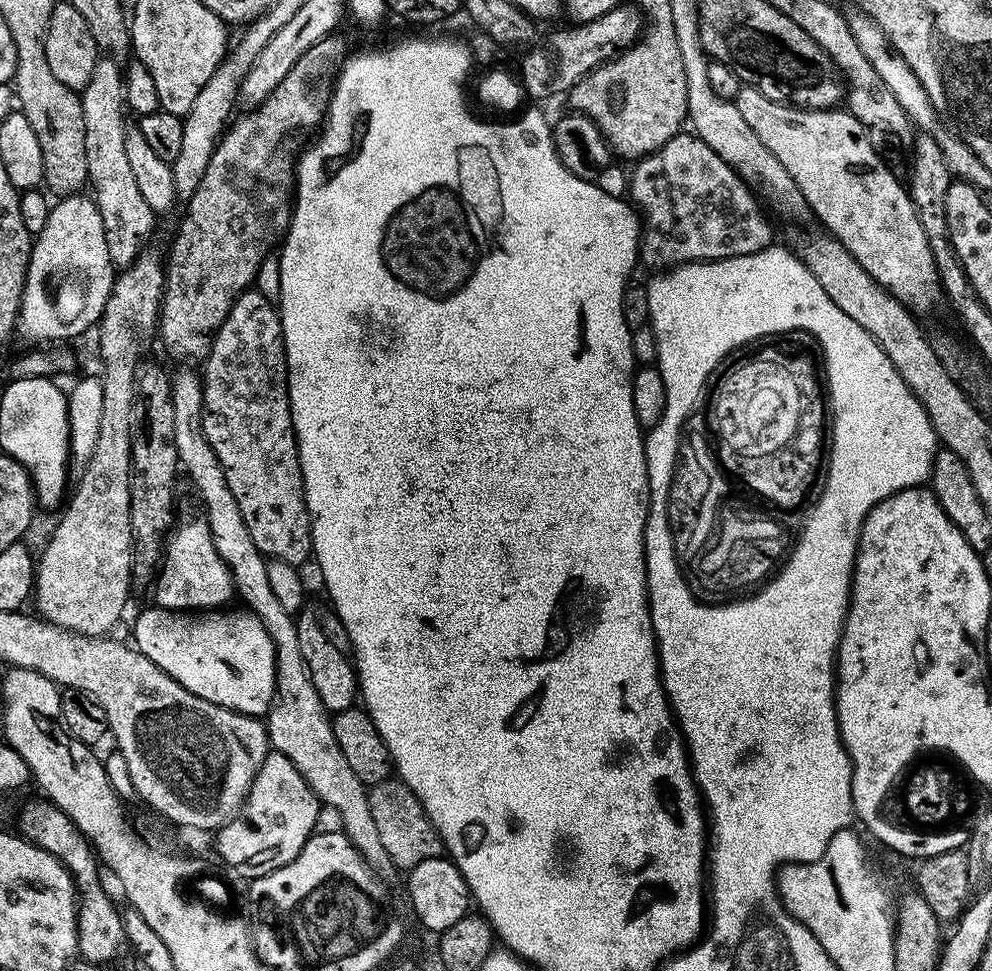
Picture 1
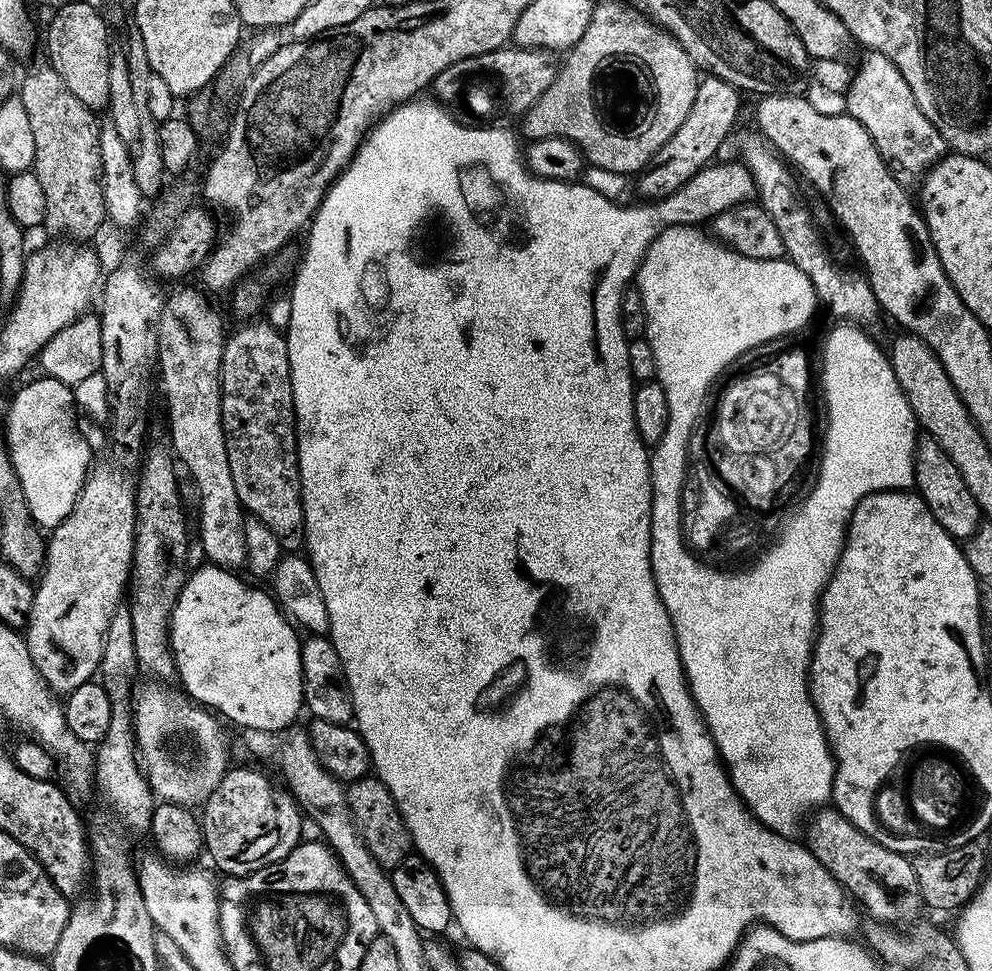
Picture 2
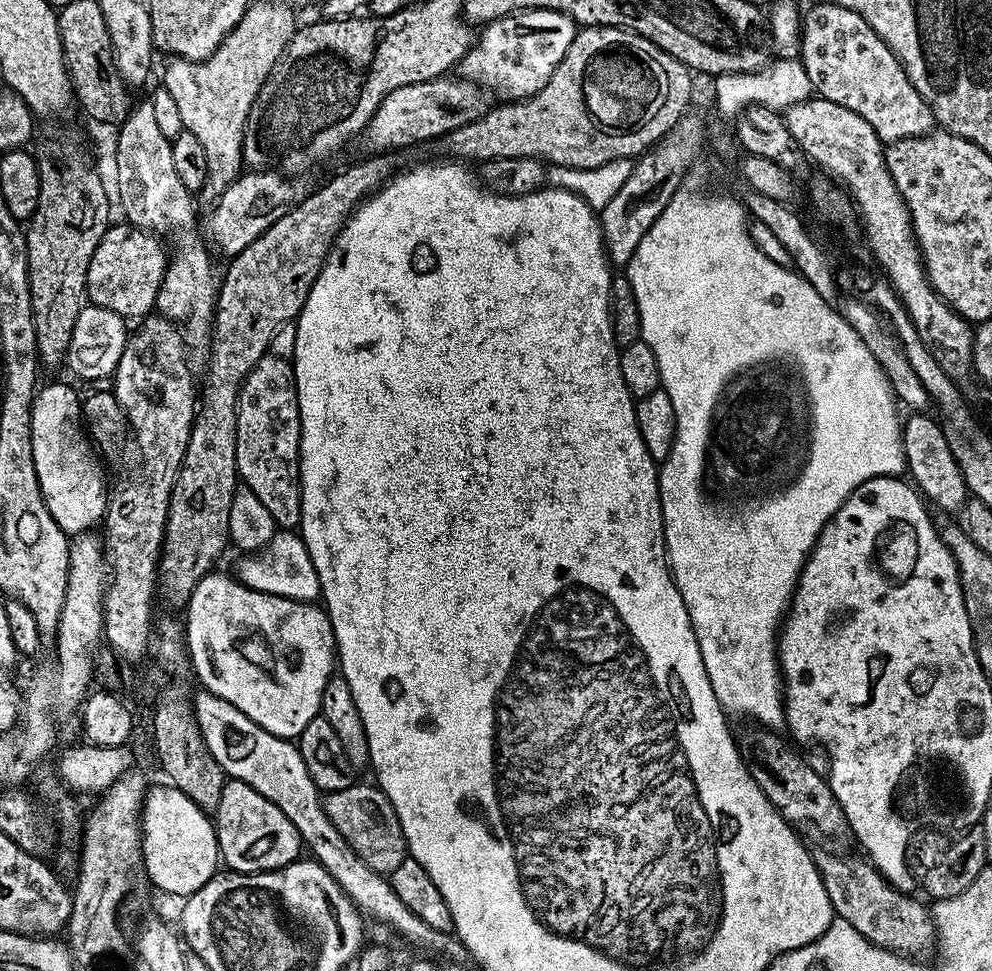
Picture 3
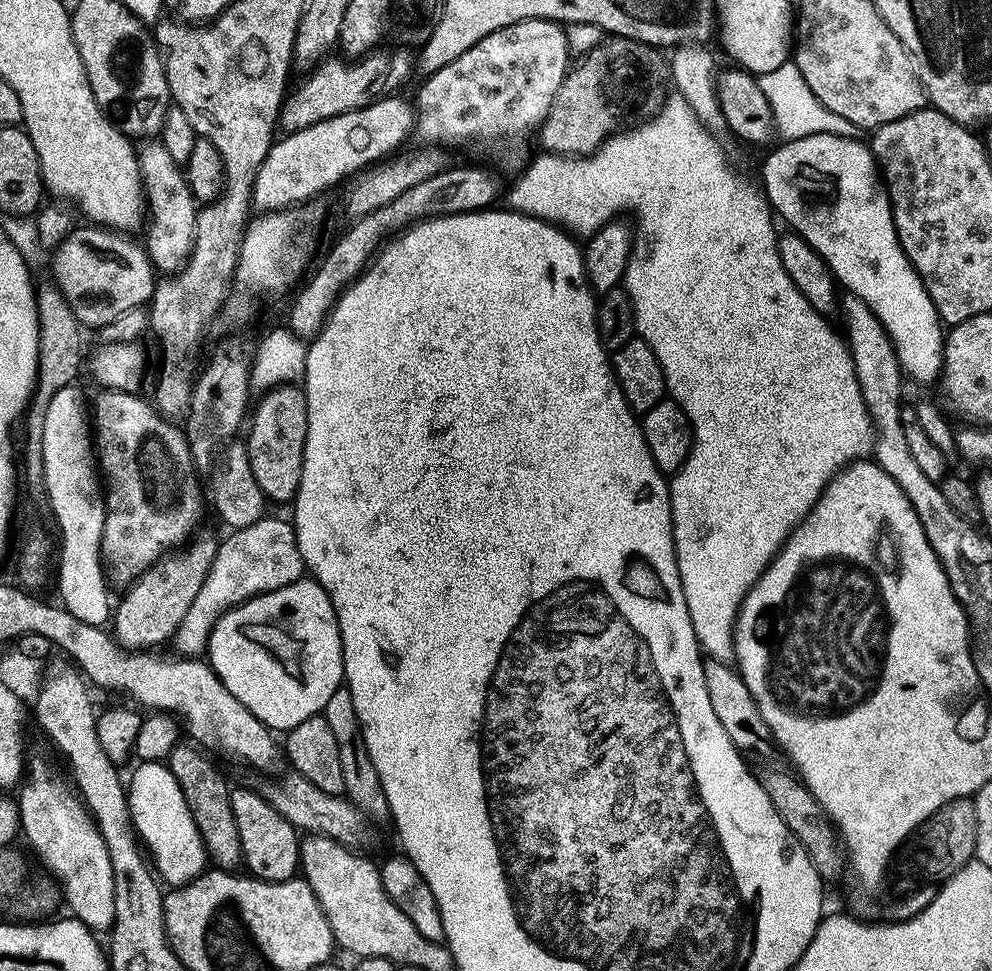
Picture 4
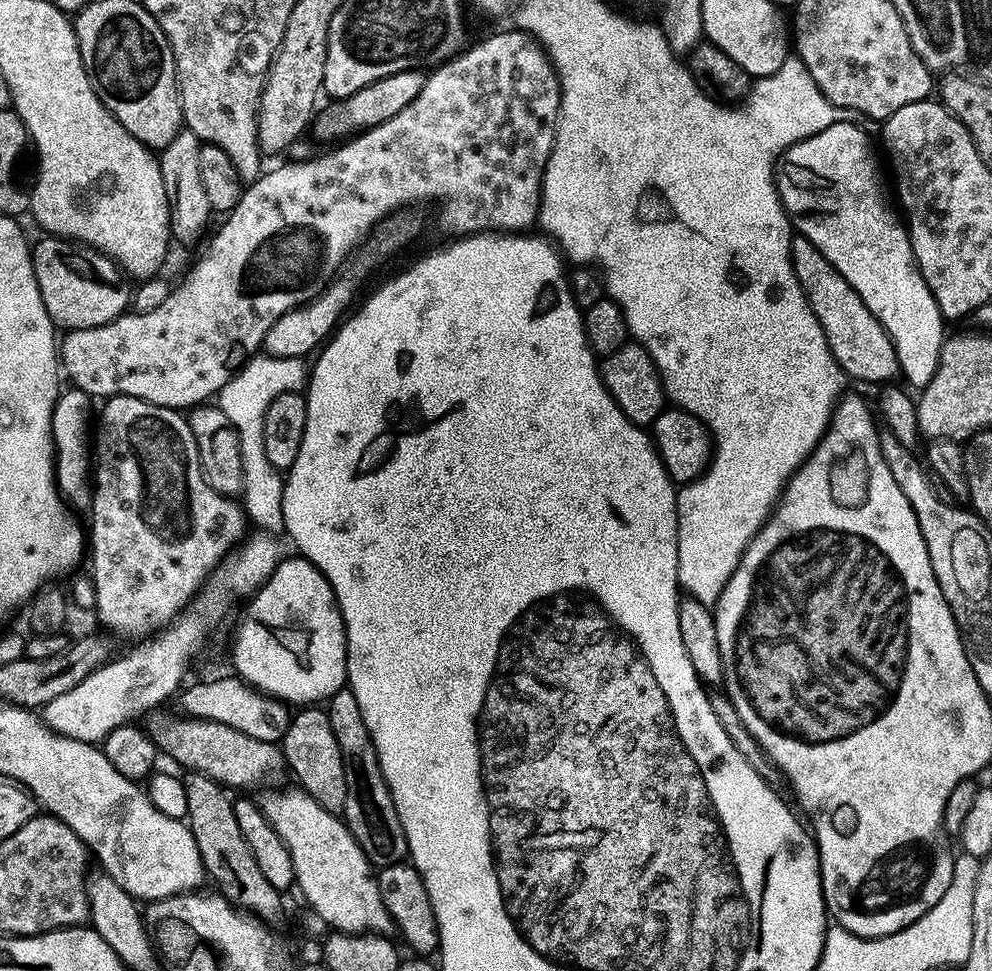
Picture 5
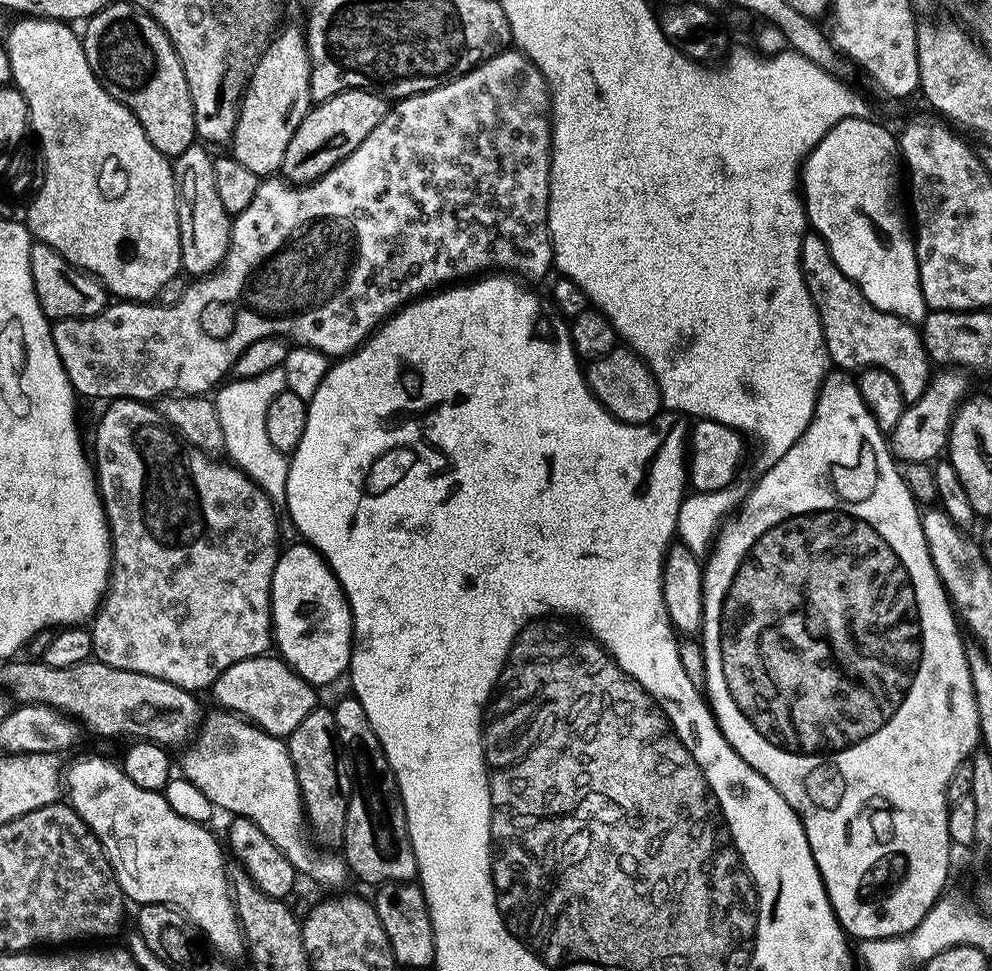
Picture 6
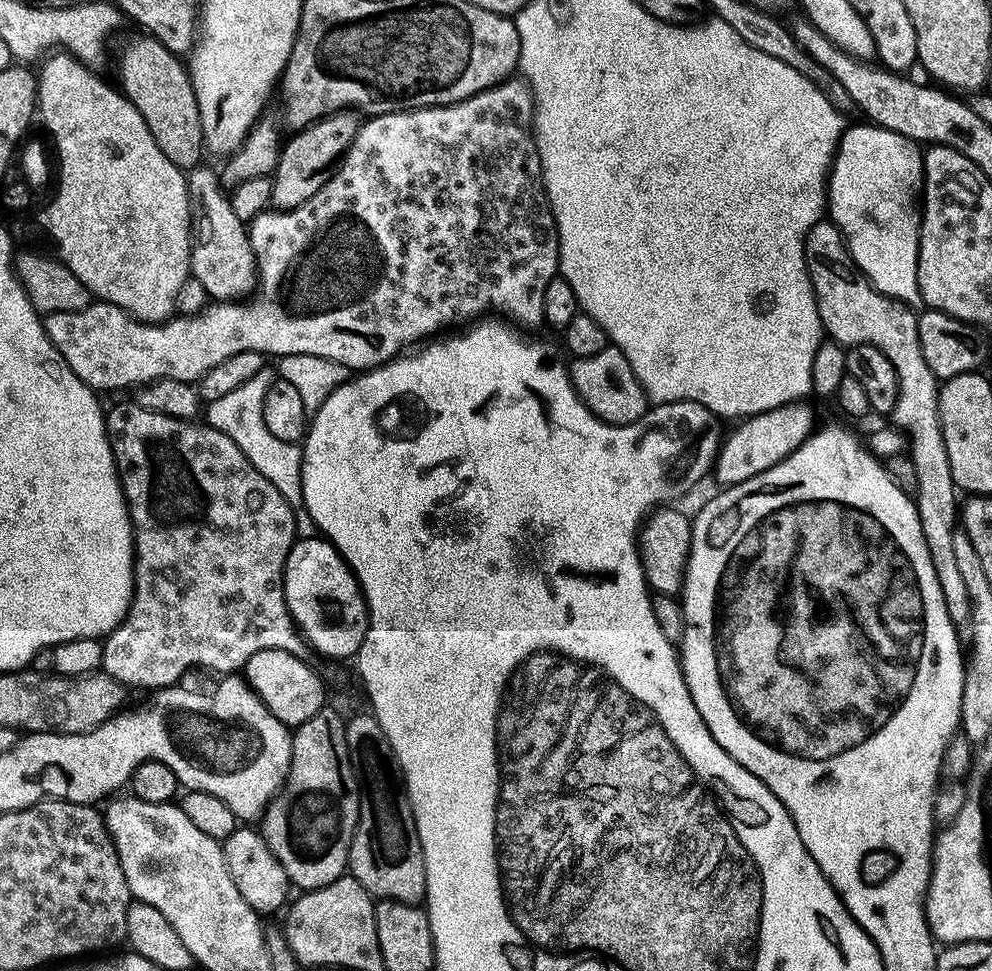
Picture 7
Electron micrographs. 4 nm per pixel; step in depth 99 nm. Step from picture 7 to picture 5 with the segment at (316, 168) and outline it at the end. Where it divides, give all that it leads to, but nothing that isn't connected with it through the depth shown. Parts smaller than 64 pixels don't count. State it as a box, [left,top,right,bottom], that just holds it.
[310,68,426,142]

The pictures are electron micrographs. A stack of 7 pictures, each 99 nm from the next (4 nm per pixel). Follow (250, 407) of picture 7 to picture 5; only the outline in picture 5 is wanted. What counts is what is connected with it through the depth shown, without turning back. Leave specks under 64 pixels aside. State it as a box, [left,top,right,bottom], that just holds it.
[218,354,306,534]

